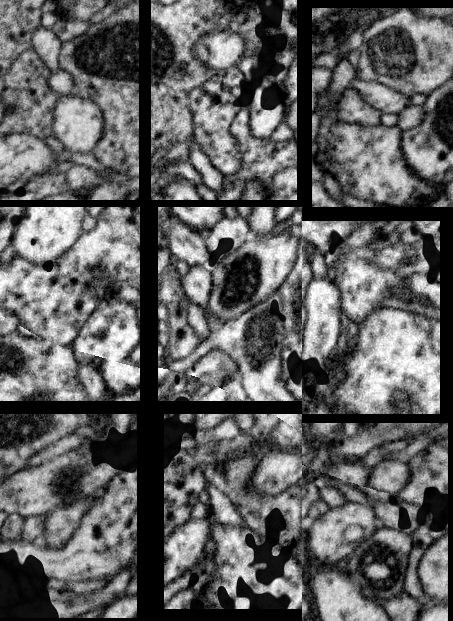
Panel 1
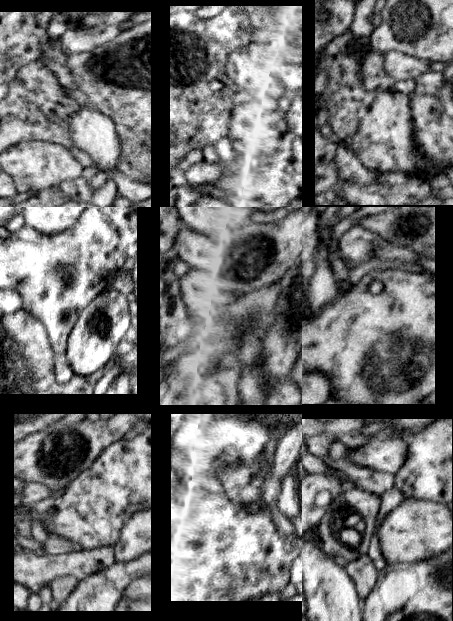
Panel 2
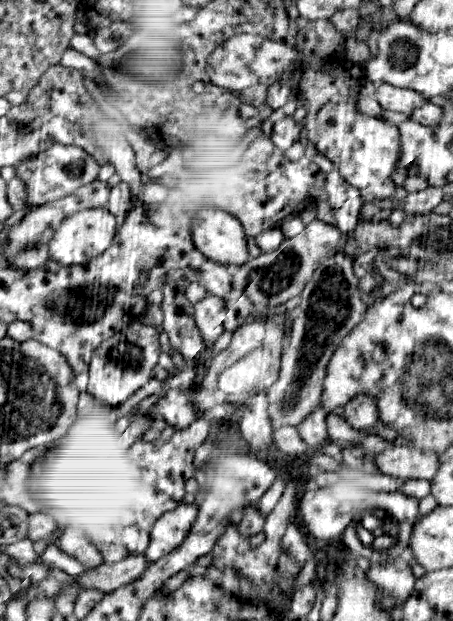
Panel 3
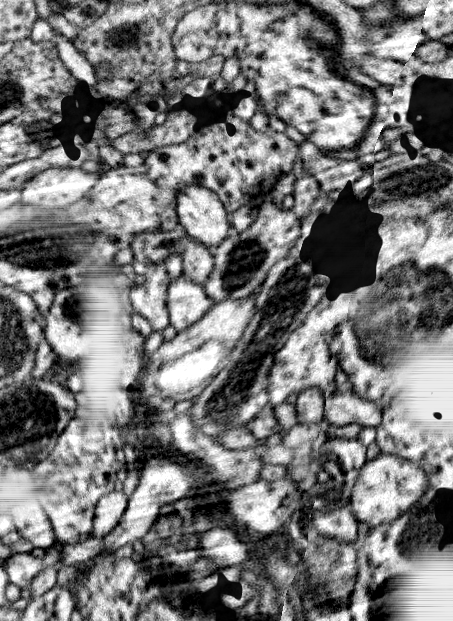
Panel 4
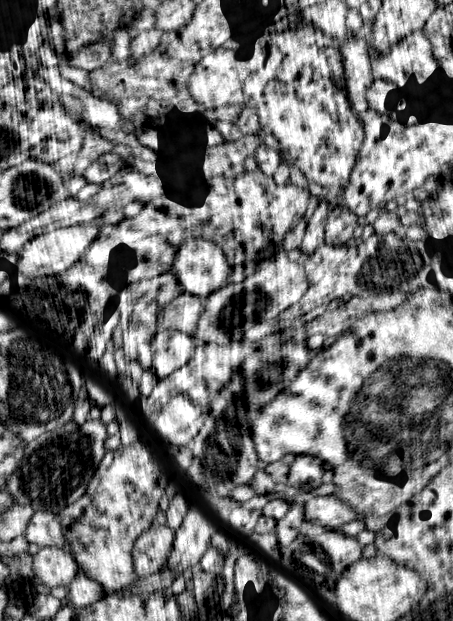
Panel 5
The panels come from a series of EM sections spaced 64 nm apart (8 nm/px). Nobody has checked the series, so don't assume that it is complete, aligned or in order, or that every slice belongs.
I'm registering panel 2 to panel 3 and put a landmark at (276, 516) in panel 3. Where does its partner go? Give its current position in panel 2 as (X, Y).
(268, 487)

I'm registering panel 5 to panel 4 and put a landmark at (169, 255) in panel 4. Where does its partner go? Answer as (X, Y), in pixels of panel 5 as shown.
(152, 300)

